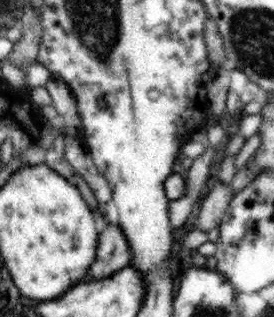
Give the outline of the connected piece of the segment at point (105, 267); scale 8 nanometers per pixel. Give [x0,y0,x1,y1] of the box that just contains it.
[83,225,130,280]

